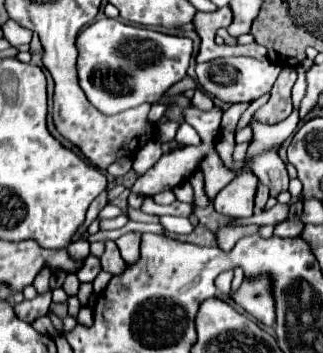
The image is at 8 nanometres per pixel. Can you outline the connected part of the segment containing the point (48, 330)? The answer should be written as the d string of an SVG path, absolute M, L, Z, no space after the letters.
M38 317L36 321L32 321L32 327L38 329L40 333L44 333L44 335L50 335L50 337L56 335L56 329L52 327L52 323L50 323L48 317Z

